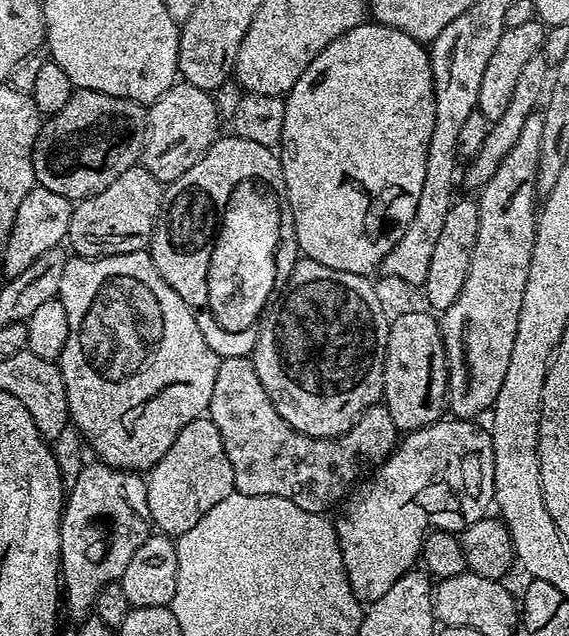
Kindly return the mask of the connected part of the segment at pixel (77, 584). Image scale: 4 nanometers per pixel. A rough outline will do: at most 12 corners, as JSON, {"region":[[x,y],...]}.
{"region":[[83,463],[60,526],[64,608],[91,615],[152,535],[145,479]]}

